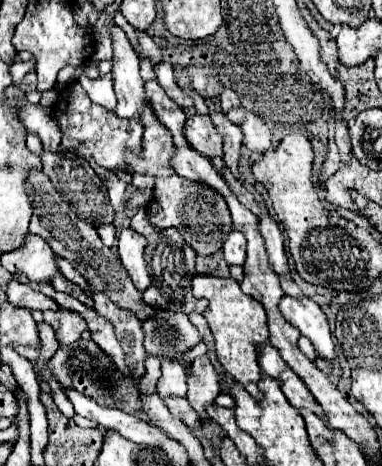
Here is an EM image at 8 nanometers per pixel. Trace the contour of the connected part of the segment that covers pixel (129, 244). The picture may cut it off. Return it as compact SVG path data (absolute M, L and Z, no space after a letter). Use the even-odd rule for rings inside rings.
M126 227L120 231L120 239L118 239L118 251L120 251L120 259L122 265L126 267L128 275L132 277L134 285L140 291L146 291L146 287L150 285L150 277L148 277L148 269L144 263L144 249L146 249L148 241L136 233L134 229Z

